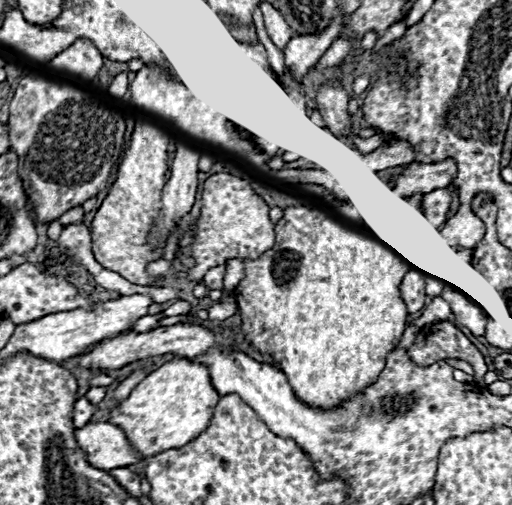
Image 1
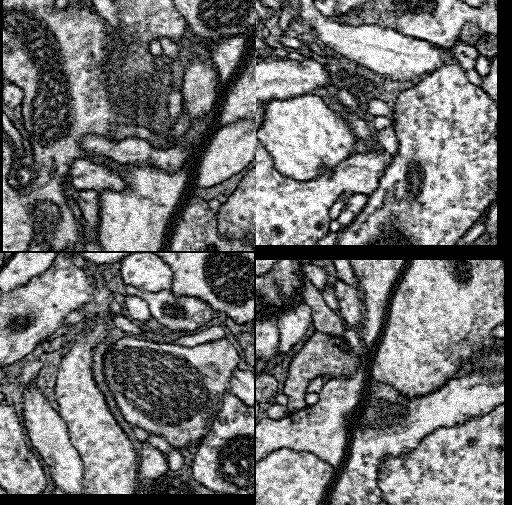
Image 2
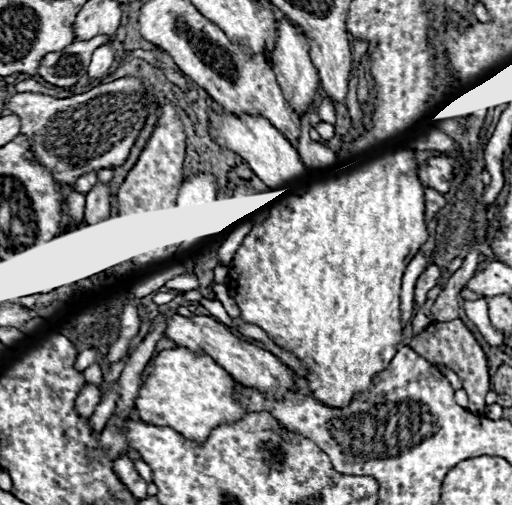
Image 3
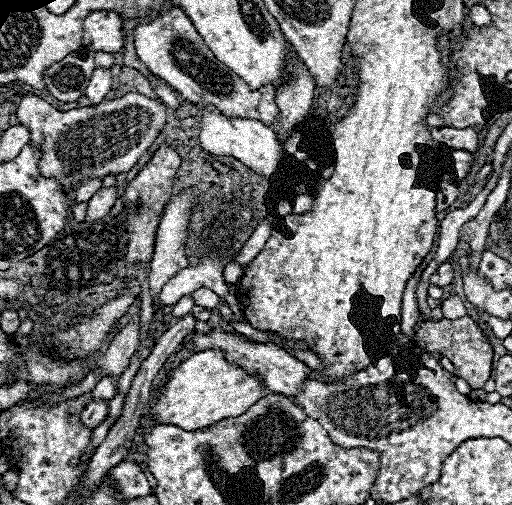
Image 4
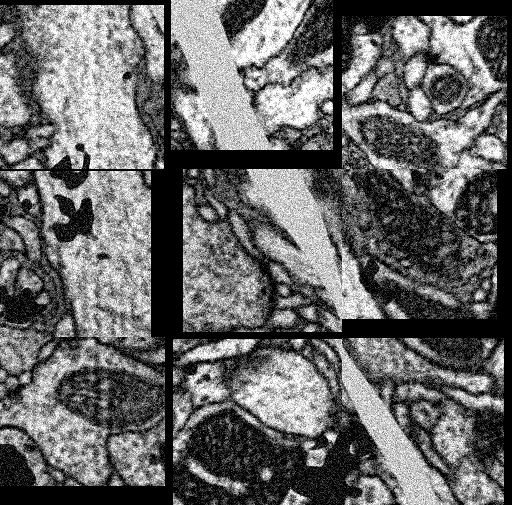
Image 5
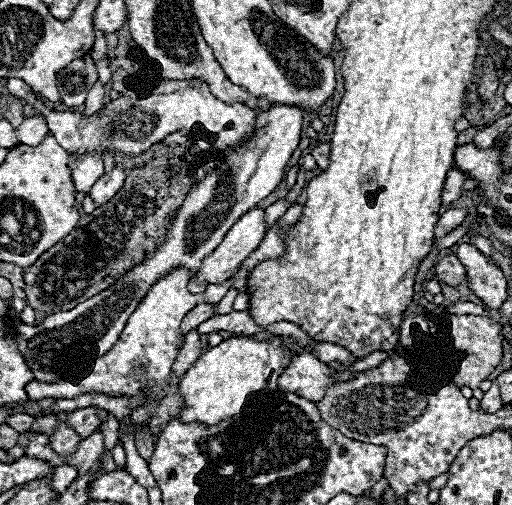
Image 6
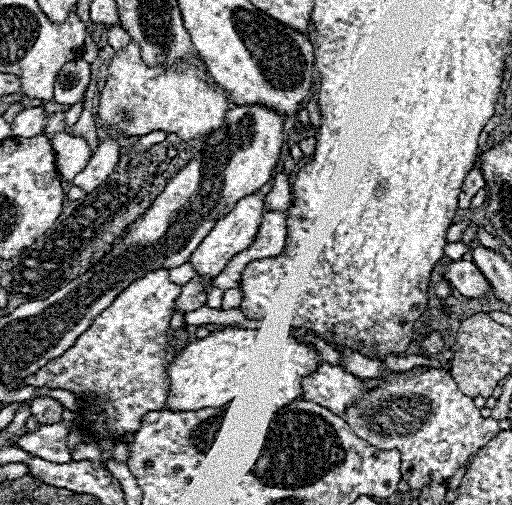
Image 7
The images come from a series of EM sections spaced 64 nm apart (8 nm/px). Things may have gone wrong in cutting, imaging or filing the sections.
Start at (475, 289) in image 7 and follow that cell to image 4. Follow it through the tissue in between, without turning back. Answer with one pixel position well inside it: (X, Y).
(444, 276)

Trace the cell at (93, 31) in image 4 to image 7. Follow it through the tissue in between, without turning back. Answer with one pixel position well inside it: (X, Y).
(104, 9)

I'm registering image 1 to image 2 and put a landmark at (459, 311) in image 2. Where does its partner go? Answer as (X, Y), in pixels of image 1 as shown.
(289, 301)

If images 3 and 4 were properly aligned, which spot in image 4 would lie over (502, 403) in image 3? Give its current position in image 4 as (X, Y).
(502, 389)

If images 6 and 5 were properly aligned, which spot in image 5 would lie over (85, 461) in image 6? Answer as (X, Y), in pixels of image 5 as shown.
(428, 457)

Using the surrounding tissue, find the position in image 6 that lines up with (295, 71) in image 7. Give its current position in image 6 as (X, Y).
(315, 80)

